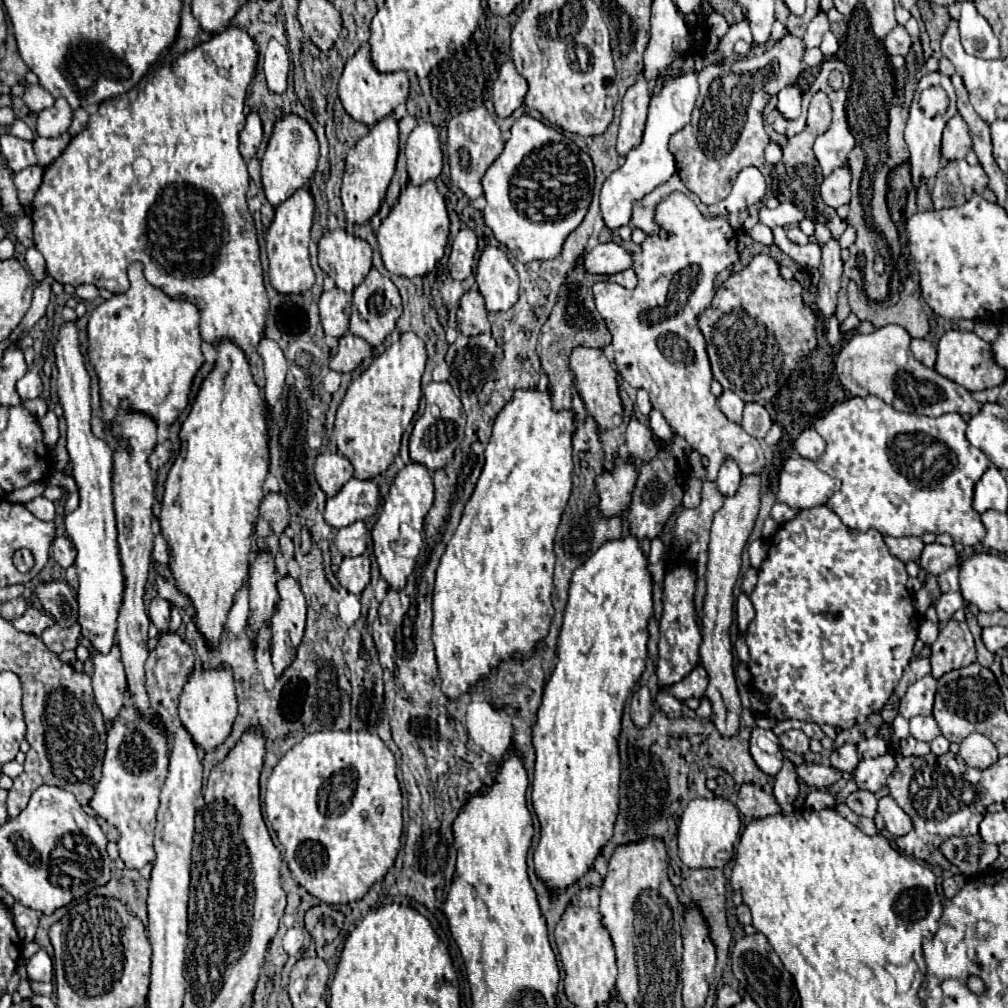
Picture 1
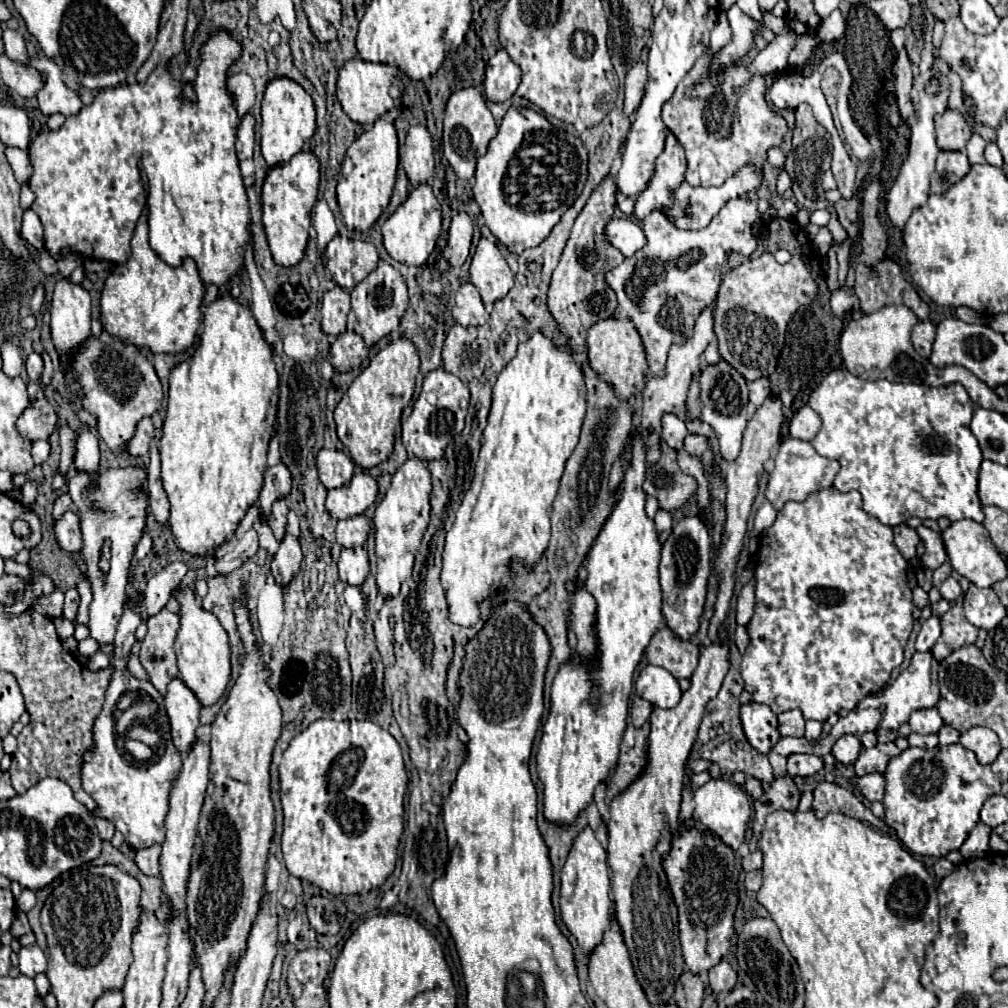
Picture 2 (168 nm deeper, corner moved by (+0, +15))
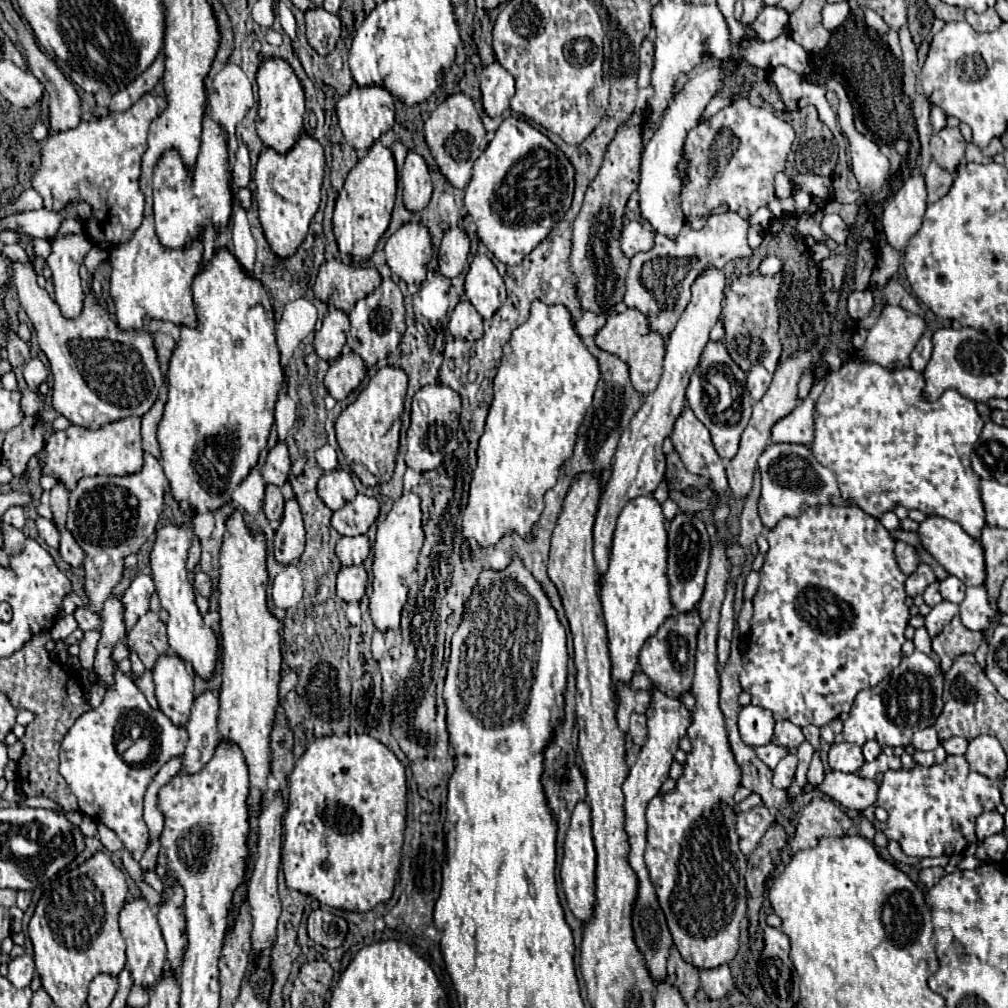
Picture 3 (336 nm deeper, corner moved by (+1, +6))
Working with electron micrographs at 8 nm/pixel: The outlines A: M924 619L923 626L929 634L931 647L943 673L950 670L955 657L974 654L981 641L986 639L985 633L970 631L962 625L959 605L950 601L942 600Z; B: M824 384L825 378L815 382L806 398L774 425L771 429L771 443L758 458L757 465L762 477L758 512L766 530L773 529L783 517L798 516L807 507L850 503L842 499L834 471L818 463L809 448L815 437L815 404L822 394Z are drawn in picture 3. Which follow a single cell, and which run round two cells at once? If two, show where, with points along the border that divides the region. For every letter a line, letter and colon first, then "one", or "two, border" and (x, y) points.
A: two, border (958, 615), (944, 627), (932, 640)
B: two, border (771, 443), (773, 441), (789, 442), (806, 444), (808, 446)

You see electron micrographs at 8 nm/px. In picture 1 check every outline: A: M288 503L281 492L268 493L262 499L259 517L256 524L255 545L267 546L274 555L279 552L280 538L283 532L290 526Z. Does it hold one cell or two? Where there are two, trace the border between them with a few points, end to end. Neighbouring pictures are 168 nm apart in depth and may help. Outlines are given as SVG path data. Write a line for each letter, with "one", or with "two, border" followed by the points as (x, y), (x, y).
A: one

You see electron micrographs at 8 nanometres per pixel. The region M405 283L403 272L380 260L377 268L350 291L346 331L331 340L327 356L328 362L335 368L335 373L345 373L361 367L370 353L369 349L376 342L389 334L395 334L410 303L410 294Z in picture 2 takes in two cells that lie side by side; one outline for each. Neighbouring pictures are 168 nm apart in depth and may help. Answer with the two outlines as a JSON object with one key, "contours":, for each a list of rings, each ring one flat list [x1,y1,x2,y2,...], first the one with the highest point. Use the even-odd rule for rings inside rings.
{"contours":[[[380,260,377,268,350,291,350,311,347,315,346,330,359,334,367,349,373,347,381,338,395,334,400,326,400,320,410,303,410,294,405,283,403,272]],[[346,330,331,340,327,359,335,368,335,373,345,373,361,367,369,353,363,338,356,332]]]}

